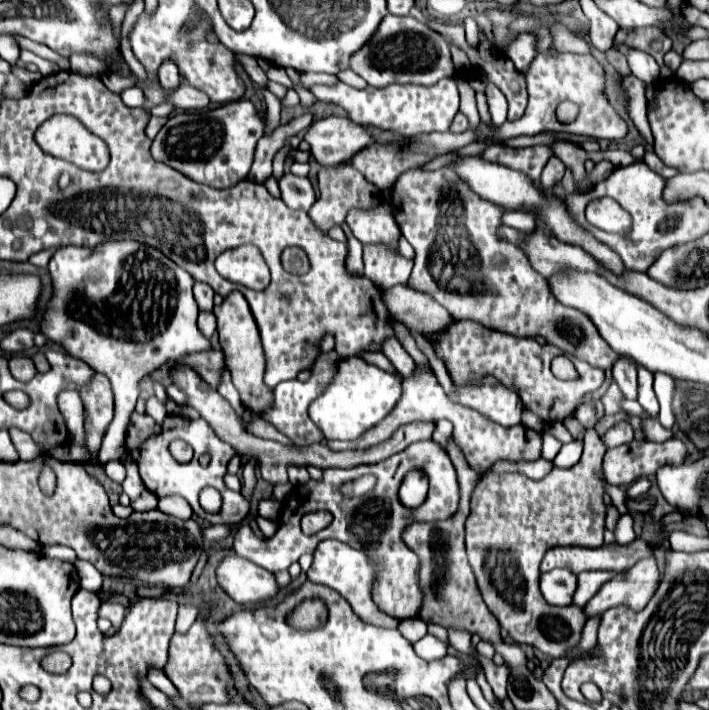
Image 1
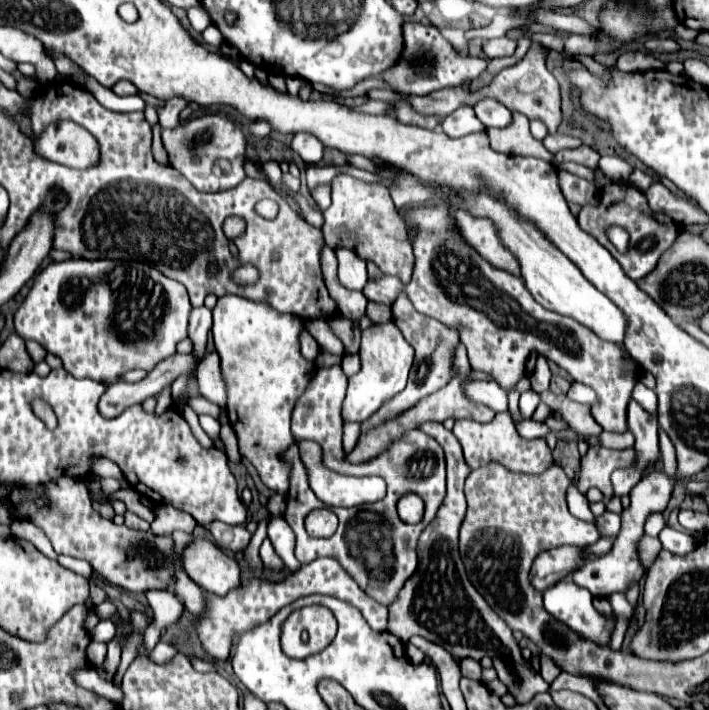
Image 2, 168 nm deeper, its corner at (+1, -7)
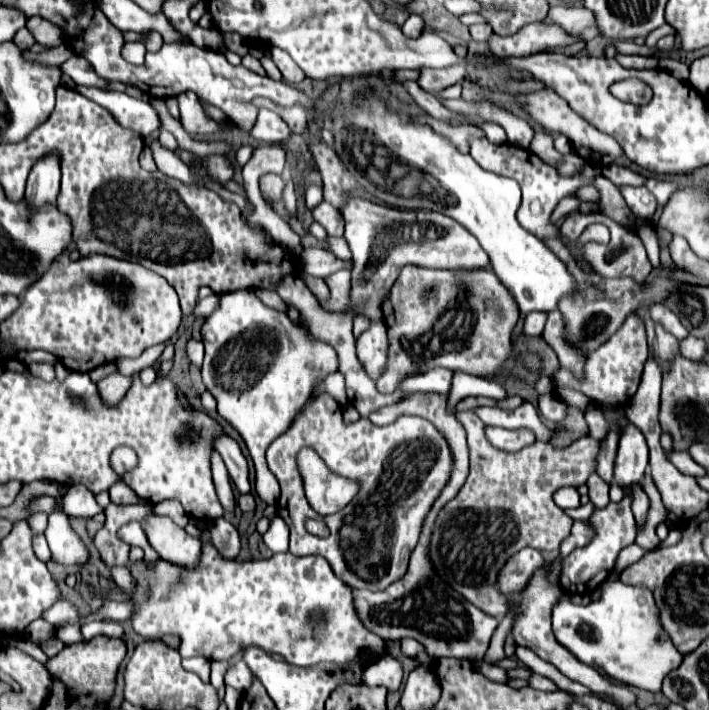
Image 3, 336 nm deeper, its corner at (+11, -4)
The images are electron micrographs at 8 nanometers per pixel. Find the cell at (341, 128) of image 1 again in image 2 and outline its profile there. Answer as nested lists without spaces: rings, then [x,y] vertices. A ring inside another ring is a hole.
[[[295,134],[291,140],[291,148],[305,160],[305,162],[319,162],[323,158],[323,144],[311,134]]]

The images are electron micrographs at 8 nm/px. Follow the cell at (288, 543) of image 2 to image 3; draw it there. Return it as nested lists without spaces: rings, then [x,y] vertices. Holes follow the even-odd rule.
[[[279,515],[271,521],[267,533],[263,535],[263,541],[265,541],[265,545],[267,545],[273,553],[287,551],[287,545],[289,545],[289,527],[285,525],[285,521],[283,521]]]

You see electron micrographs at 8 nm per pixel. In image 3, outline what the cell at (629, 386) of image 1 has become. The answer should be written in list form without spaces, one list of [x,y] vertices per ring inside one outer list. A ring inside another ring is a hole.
[[[627,423],[619,439],[613,481],[623,489],[633,483],[639,483],[647,463],[649,463],[647,441],[633,423]]]

